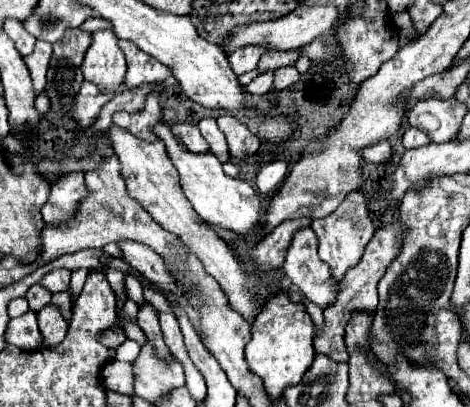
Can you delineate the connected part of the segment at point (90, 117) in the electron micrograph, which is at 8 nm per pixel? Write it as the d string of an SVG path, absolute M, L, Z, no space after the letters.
M84 81L82 89L80 89L80 95L76 97L76 113L72 113L72 117L82 123L82 127L90 127L94 123L94 119L98 117L100 109L116 95L120 95L122 91L126 89L126 85L120 85L118 89L112 89L112 91L106 91L106 93L100 93L98 85L90 83L90 81Z

